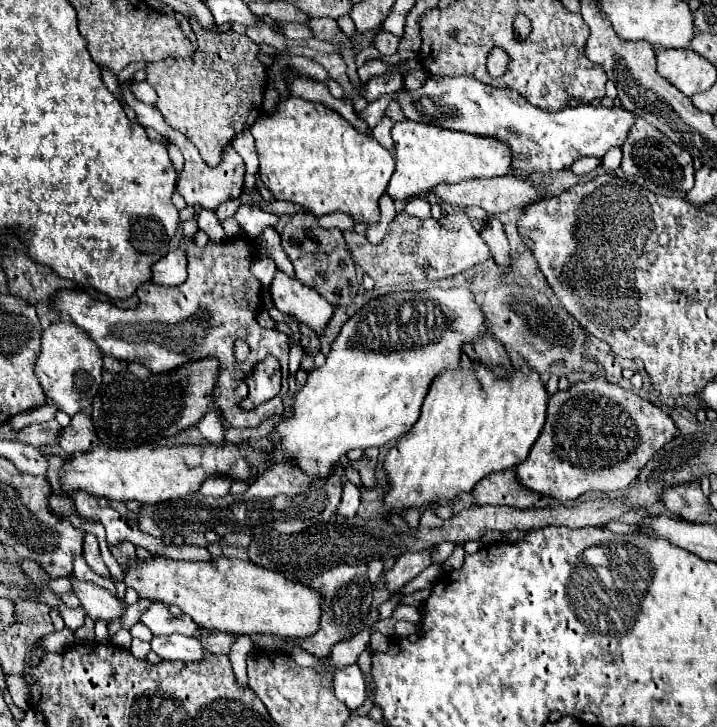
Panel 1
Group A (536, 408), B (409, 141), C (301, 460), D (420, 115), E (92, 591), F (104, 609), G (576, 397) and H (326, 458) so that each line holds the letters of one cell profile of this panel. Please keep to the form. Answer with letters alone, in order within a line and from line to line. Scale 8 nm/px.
A
B
C H
D
E F
G

